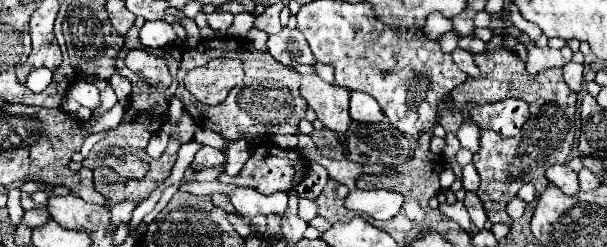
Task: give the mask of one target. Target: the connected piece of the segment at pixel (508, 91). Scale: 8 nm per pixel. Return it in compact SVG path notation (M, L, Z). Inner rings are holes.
M497 47L485 53L473 55L473 59L475 59L475 65L481 69L481 77L467 79L461 87L451 91L449 101L453 103L453 109L441 111L439 125L445 131L459 131L461 125L465 123L461 115L461 109L465 105L477 107L481 103L497 103L507 97L525 99L525 103L529 103L529 119L525 127L521 127L521 135L503 137L503 135L497 135L495 131L481 129L479 151L473 155L473 165L477 167L479 177L481 177L477 195L487 211L489 221L509 225L511 219L505 213L505 205L517 195L519 187L523 183L533 183L537 193L541 193L549 185L545 177L545 169L553 163L567 161L571 147L573 147L573 135L575 135L577 93L569 89L569 85L563 81L561 67L541 71L541 75L529 75L519 55L505 47ZM491 215L505 215L505 217L491 217Z

